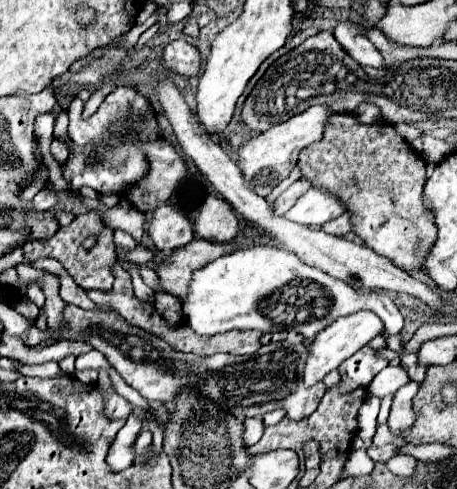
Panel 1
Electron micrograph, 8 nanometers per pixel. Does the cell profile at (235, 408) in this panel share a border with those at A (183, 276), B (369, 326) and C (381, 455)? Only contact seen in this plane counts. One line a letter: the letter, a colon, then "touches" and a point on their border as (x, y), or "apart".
A: apart
B: touches (302, 373)
C: apart

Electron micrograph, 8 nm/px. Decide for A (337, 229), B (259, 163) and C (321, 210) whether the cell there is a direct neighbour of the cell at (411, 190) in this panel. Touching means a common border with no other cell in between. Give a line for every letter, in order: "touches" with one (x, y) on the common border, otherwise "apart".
A: touches (349, 220)
B: touches (314, 141)
C: touches (332, 194)

